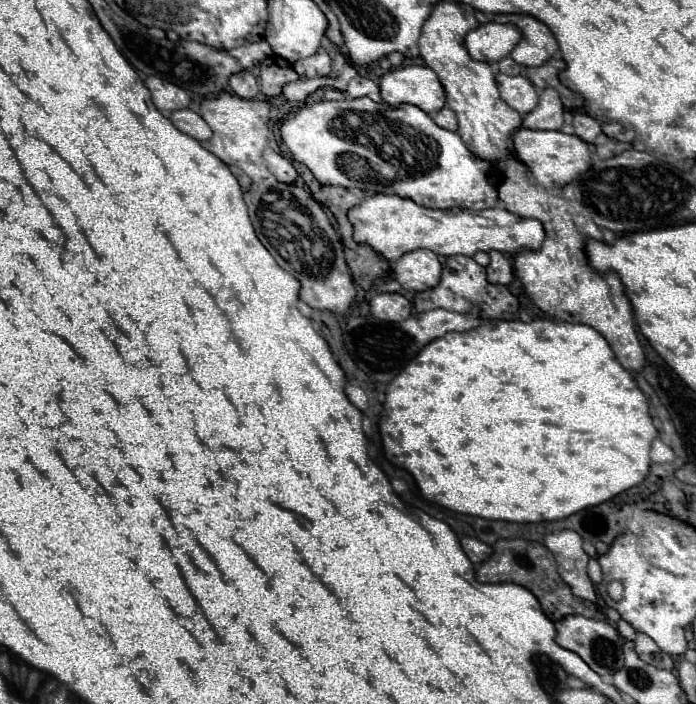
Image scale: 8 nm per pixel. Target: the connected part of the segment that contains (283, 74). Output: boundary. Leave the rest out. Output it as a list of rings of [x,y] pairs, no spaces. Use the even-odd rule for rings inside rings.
[[[270,55],[270,57],[262,59],[262,63],[260,63],[260,85],[262,85],[264,95],[268,95],[268,97],[280,95],[282,85],[288,81],[294,81],[294,79],[298,79],[298,75],[286,59],[282,59],[278,55]]]

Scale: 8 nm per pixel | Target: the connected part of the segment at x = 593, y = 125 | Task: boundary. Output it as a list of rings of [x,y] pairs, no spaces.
[[[576,113],[574,115],[574,129],[576,129],[576,135],[588,143],[592,143],[602,133],[600,123],[594,117],[590,117],[588,113]]]

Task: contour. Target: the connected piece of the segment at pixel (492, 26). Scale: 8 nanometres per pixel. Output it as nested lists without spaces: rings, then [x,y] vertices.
[[[484,23],[466,35],[466,49],[474,59],[496,61],[506,57],[522,39],[522,31],[512,23]]]

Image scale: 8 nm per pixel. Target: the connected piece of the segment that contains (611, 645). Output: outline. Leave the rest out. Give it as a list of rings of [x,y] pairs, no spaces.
[[[568,615],[566,619],[556,621],[556,643],[562,649],[574,651],[598,675],[612,675],[624,667],[620,639],[622,639],[620,633],[610,623],[604,621],[586,619],[582,615]]]

